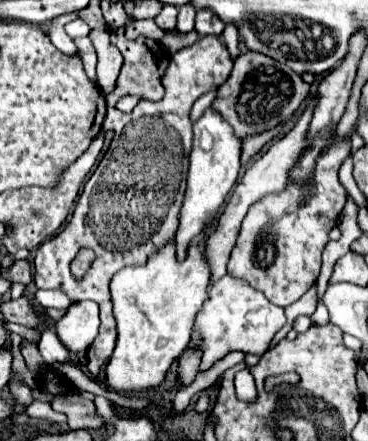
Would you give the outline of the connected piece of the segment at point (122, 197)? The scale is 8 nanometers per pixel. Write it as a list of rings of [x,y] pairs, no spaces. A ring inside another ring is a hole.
[[[221,36],[199,38],[193,46],[187,46],[171,56],[169,68],[163,76],[165,96],[159,102],[141,102],[131,114],[121,114],[117,108],[107,108],[103,126],[113,128],[113,140],[99,166],[85,182],[79,202],[71,220],[53,238],[45,240],[35,252],[35,284],[43,290],[61,290],[73,302],[93,300],[99,304],[100,328],[93,348],[87,352],[87,368],[91,376],[97,376],[101,366],[113,352],[117,330],[111,314],[109,280],[115,272],[127,266],[145,264],[147,258],[177,232],[179,210],[185,194],[185,180],[189,168],[191,150],[191,120],[189,110],[193,102],[211,90],[217,90],[231,74],[233,60]],[[79,248],[91,248],[95,262],[81,282],[71,272],[71,256]]]

